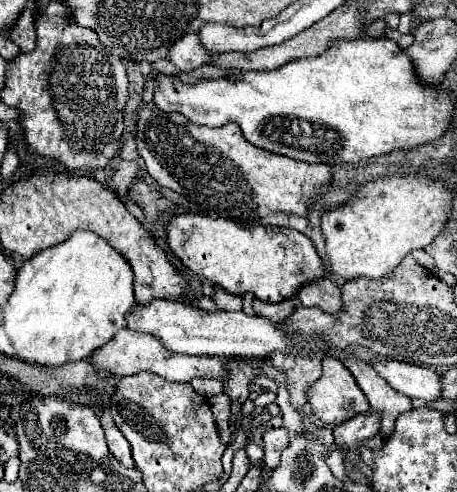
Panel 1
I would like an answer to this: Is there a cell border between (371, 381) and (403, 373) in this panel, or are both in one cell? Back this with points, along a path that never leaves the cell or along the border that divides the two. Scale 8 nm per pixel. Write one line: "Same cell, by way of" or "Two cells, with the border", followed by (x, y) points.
Two cells, with the border (372, 364), (373, 368), (375, 368), (375, 370), (397, 392), (400, 392), (401, 394), (404, 394), (405, 396), (408, 396), (410, 399), (412, 399)

